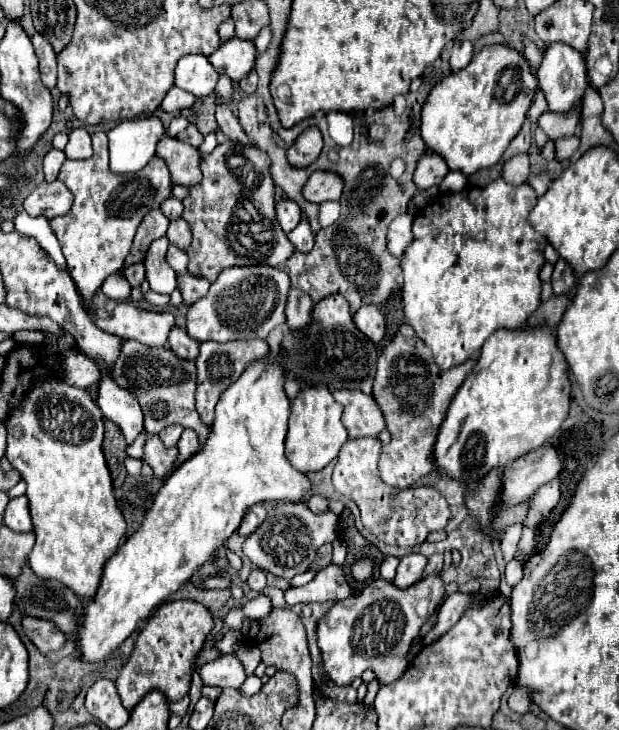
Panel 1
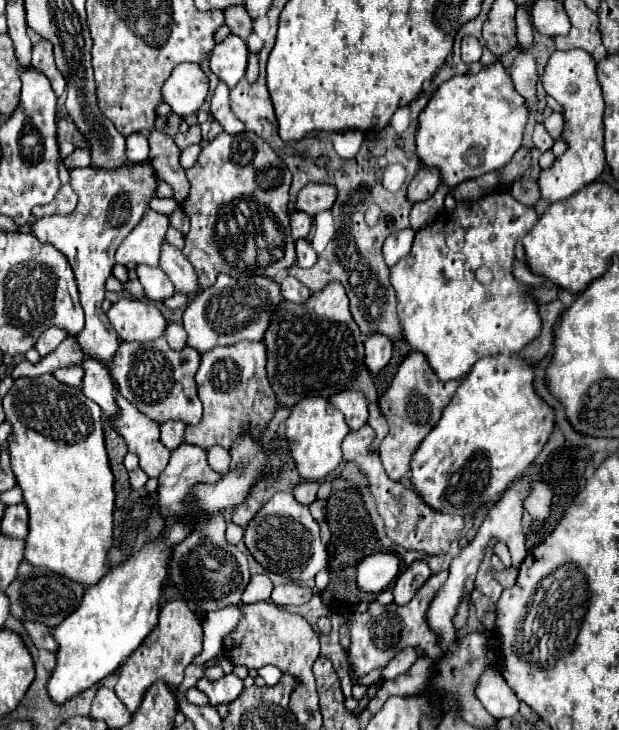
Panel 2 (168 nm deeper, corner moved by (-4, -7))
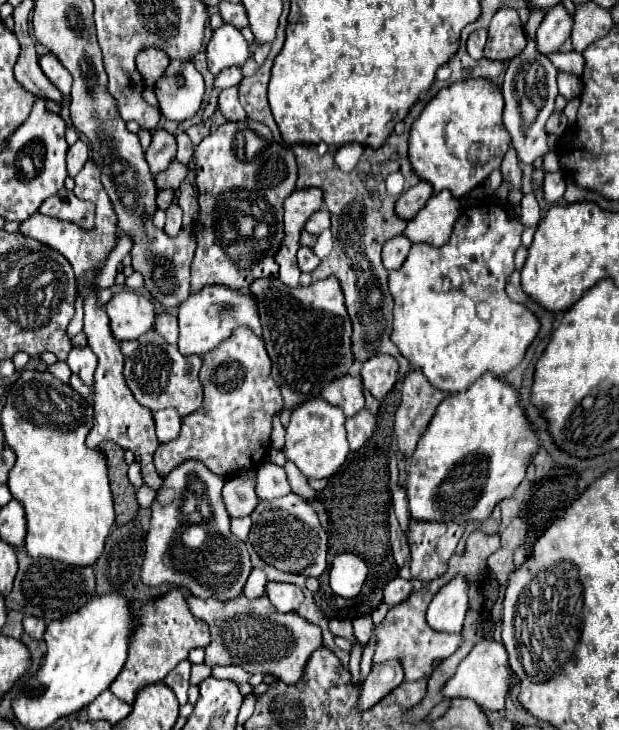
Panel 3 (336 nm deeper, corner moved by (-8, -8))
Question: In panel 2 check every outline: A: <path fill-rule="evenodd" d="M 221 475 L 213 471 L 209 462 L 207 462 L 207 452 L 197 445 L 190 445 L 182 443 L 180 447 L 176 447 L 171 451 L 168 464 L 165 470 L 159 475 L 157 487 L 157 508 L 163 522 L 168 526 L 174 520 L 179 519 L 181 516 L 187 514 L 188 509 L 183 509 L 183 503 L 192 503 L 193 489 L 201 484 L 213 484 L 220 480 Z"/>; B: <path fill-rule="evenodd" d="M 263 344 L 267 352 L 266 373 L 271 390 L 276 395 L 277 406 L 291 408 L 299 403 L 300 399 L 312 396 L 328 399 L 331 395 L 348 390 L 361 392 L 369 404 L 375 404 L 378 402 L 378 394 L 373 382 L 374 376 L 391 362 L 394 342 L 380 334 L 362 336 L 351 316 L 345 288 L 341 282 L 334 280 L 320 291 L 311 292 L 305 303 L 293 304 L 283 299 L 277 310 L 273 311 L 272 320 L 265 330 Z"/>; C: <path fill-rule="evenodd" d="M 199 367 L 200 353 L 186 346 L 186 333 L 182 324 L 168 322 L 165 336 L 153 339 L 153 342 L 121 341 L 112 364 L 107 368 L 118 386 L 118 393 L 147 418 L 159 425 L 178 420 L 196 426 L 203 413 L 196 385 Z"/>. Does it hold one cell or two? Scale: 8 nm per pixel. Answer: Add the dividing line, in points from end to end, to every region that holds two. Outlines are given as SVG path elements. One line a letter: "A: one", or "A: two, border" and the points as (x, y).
A: one
B: two, border (365, 337), (363, 340), (364, 362), (368, 371), (373, 376)
C: two, border (165, 336), (164, 339), (173, 349), (179, 350), (185, 347)

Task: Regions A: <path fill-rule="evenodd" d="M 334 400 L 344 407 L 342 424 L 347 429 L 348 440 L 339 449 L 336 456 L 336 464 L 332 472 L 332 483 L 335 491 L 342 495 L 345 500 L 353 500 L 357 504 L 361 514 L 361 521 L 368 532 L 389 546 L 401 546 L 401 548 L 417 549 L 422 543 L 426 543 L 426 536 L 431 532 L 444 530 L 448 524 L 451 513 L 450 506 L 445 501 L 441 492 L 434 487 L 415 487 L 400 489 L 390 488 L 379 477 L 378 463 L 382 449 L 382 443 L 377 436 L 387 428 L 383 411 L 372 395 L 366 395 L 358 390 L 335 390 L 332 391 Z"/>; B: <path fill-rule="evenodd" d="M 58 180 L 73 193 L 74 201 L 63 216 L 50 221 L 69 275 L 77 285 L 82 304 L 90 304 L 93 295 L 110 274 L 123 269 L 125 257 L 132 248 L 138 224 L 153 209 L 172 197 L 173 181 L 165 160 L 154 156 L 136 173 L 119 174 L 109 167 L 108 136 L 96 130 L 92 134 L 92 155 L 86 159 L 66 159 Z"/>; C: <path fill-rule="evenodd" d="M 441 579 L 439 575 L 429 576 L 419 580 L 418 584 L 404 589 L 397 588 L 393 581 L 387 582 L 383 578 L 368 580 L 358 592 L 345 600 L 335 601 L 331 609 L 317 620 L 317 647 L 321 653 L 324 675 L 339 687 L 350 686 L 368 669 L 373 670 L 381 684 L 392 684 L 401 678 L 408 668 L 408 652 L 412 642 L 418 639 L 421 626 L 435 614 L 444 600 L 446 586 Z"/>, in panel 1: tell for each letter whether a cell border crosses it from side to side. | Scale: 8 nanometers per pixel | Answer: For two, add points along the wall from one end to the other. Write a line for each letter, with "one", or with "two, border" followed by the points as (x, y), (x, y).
A: two, border (376, 437), (366, 436), (348, 439)
B: one
C: one

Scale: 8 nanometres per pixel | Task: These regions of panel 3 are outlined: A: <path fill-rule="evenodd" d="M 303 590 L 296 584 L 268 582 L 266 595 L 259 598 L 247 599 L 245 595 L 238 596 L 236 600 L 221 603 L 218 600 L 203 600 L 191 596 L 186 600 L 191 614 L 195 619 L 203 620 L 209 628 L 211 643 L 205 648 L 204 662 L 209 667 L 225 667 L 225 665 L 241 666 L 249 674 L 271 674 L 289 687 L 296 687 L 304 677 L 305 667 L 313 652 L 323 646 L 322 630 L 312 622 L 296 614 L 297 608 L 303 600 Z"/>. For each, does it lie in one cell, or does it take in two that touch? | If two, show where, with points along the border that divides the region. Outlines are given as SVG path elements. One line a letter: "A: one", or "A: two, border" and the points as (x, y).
A: two, border (265, 595), (279, 612), (295, 612)

